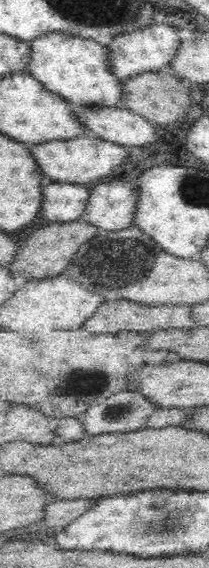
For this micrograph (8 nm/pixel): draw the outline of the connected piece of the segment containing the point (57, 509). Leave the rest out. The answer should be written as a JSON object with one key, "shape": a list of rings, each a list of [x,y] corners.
{"shape":[[[67,499],[67,501],[53,501],[45,505],[45,519],[43,525],[51,527],[53,533],[61,533],[65,527],[81,517],[87,509],[91,509],[93,501],[87,499]]]}

